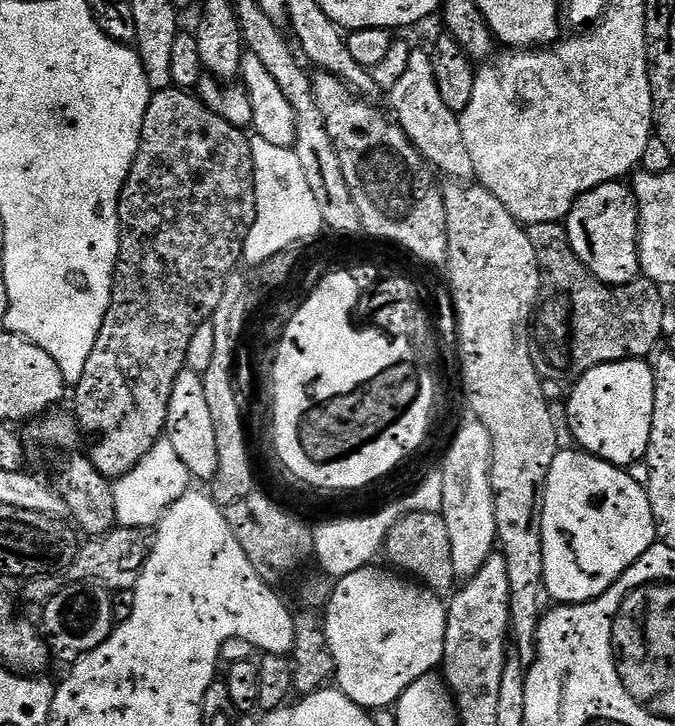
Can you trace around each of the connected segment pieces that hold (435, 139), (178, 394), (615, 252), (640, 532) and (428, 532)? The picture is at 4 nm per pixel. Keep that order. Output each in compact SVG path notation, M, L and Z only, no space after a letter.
M413 51L407 69L390 93L390 99L391 115L396 123L441 177L449 176L447 179L452 182L468 182L475 177L474 162L466 150L465 140L462 139L460 117L450 110L450 106L446 106L446 102L442 102L442 94L438 94L438 82L434 78L432 57L427 51Z
M185 370L178 374L174 382L174 394L170 394L166 439L172 443L178 458L186 462L186 470L197 481L211 482L216 479L220 473L220 451L210 406L206 403L206 386L201 373Z
M627 183L599 184L579 196L576 205L566 217L568 241L581 262L592 271L603 284L628 284L641 275L640 271L640 215L636 209L636 197Z
M561 450L556 453L554 466L550 466L550 478L546 478L546 494L542 506L542 566L544 590L553 596L557 605L585 604L610 590L618 578L650 546L657 543L656 519L650 506L647 487L640 484L625 469L615 468L589 452Z
M411 512L401 518L384 541L382 552L385 557L388 555L387 563L393 569L415 578L423 587L437 594L451 593L457 587L458 577L454 574L454 562L450 558L450 534L439 512Z

